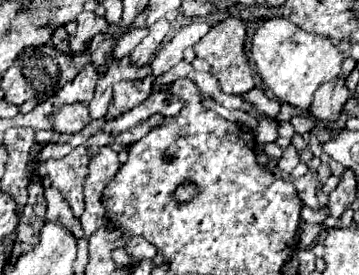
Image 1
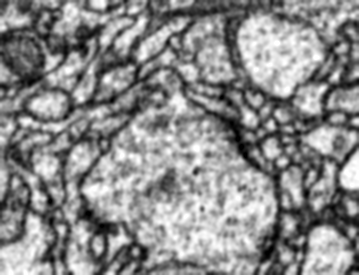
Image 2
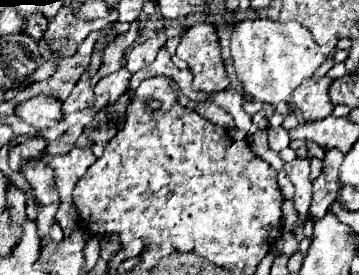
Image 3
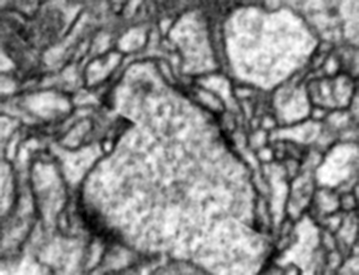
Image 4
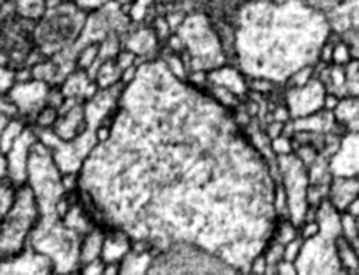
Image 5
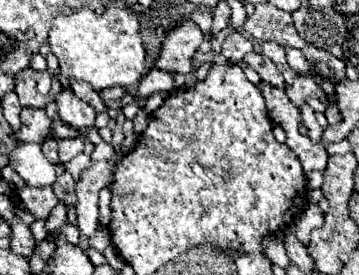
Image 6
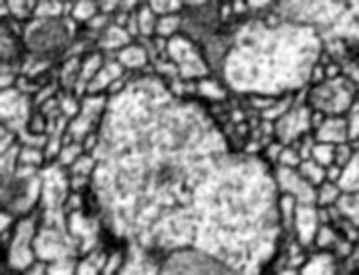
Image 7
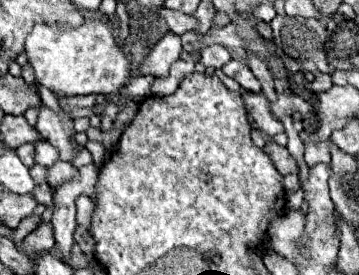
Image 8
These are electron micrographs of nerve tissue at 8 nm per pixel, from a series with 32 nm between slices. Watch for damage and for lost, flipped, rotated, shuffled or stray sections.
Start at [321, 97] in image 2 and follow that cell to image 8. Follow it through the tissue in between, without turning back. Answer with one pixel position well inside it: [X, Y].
[59, 134]

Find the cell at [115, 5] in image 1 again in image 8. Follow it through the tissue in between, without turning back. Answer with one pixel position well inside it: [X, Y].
[264, 12]

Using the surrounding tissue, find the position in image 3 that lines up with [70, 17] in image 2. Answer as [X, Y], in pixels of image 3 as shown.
[65, 24]

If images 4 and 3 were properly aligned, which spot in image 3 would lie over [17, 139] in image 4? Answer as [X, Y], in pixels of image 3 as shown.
[7, 146]

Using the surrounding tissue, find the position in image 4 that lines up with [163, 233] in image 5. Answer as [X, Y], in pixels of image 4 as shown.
[162, 249]

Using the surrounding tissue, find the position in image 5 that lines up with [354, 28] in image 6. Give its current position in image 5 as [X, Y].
[24, 29]

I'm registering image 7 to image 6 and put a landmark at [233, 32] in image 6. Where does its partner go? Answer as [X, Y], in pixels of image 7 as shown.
[137, 41]

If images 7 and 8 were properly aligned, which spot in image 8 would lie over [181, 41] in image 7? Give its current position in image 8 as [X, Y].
[166, 40]

